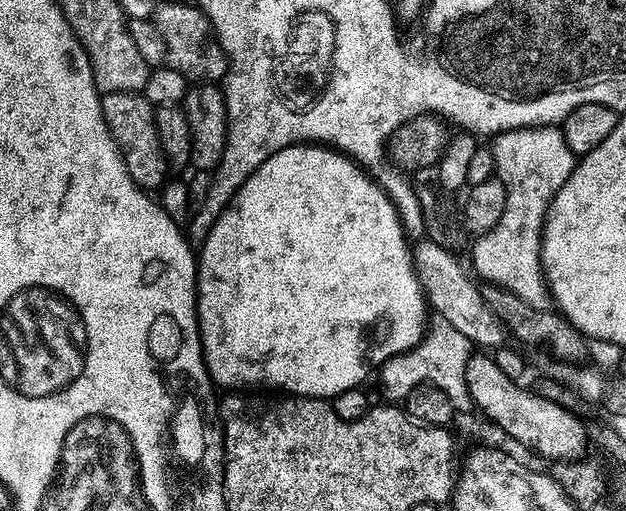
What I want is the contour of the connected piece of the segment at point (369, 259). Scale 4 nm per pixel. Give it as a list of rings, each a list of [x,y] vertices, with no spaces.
[[[298,145],[295,147],[284,147],[279,153],[275,153],[271,157],[267,157],[267,161],[263,161],[263,165],[259,165],[259,169],[255,169],[255,173],[251,173],[251,177],[247,177],[247,181],[243,181],[243,185],[229,200],[225,210],[222,211],[218,219],[213,223],[213,228],[209,230],[209,235],[200,244],[199,254],[196,256],[197,261],[197,328],[201,331],[201,354],[205,357],[205,367],[209,370],[209,377],[213,380],[218,388],[221,387],[257,387],[262,383],[265,387],[274,387],[277,393],[285,395],[305,395],[309,399],[323,399],[332,401],[339,393],[343,393],[352,387],[361,387],[364,379],[369,374],[376,372],[381,364],[388,361],[391,357],[402,355],[403,352],[409,351],[410,348],[416,346],[421,341],[421,336],[427,330],[427,318],[425,319],[425,311],[427,312],[427,300],[425,292],[421,290],[421,282],[417,279],[417,272],[413,269],[413,256],[411,254],[411,243],[407,238],[404,229],[401,228],[401,222],[397,216],[397,211],[393,208],[393,203],[385,195],[383,188],[374,183],[348,155],[341,154],[336,149],[330,149],[324,145]]]

